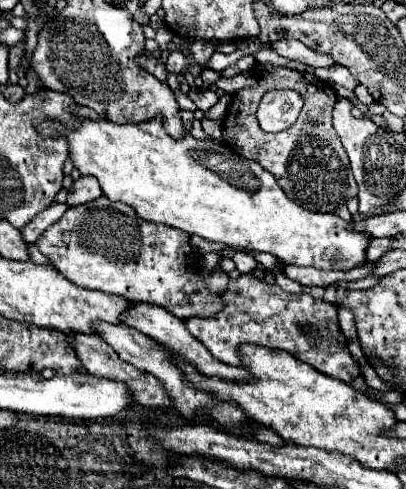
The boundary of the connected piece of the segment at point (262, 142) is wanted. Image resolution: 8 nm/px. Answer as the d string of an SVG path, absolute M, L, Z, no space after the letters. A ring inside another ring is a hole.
M266 64L254 66L252 70L258 70L258 86L242 88L232 94L232 102L222 124L224 144L274 174L284 194L290 200L296 200L302 208L312 212L334 212L340 204L346 204L350 198L356 196L356 182L350 170L346 150L332 126L332 108L336 104L336 92L326 82L320 82L310 74L298 74L288 68ZM292 72L300 80L290 79ZM273 88L295 91L298 88L297 92L300 92L304 106L298 122L292 128L276 134L266 134L256 120L256 108L262 100L262 94Z

